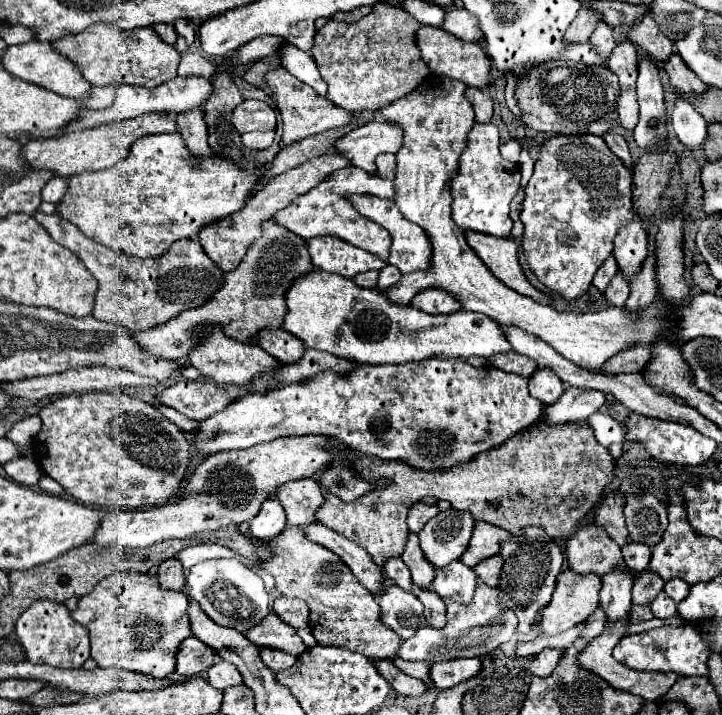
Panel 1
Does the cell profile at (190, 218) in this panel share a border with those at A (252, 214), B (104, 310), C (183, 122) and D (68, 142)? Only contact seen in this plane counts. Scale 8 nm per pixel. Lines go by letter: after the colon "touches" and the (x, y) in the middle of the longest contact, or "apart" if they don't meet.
A: touches (228, 215)
B: touches (112, 249)
C: touches (188, 147)
D: touches (126, 155)

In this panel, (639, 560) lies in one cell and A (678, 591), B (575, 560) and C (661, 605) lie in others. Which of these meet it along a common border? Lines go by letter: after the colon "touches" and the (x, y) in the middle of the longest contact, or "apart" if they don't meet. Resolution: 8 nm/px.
A: apart
B: touches (622, 557)
C: apart

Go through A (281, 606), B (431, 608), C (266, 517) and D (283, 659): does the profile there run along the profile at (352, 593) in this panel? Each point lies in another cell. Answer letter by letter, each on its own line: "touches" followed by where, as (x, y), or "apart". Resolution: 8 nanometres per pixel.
A: touches (302, 600)
B: apart
C: touches (278, 535)
D: apart

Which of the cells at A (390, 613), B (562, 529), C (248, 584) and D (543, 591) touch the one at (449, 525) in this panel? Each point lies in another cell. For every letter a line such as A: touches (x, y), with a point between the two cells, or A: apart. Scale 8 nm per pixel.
A: apart
B: touches (465, 511)
C: apart
D: apart

